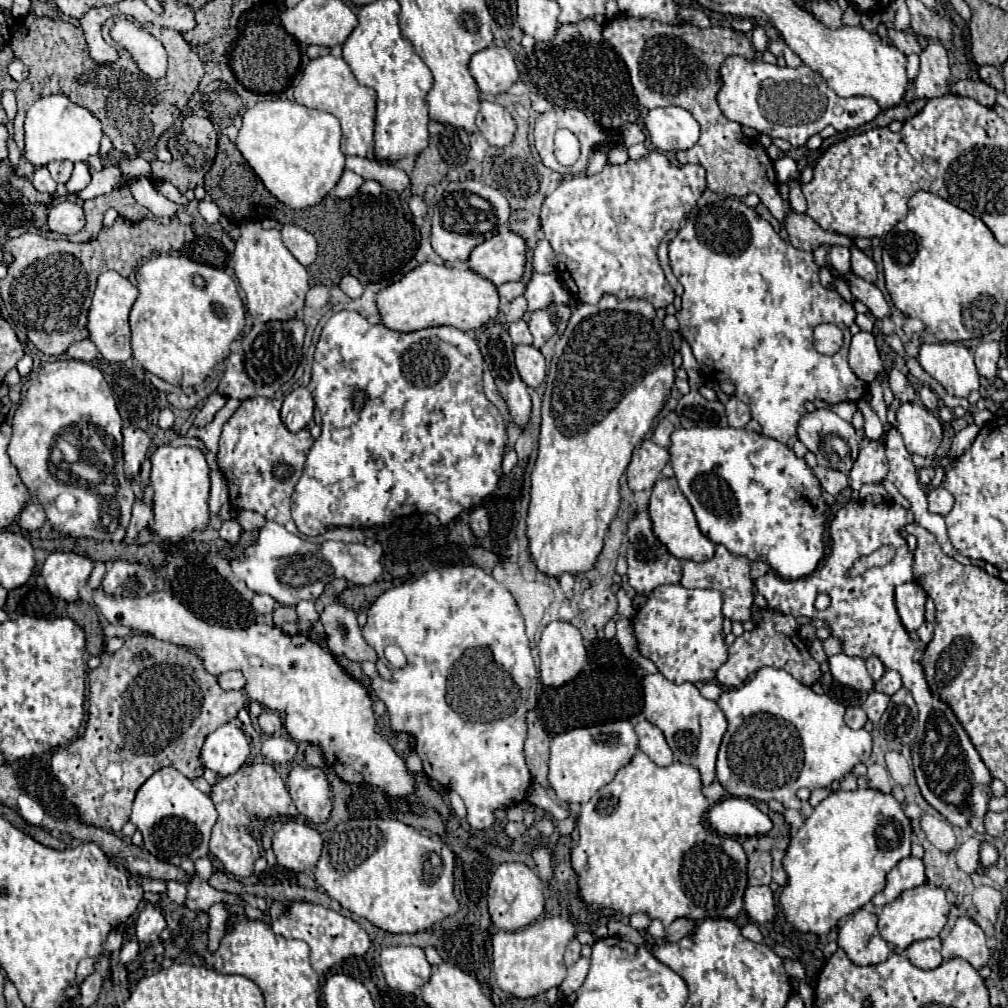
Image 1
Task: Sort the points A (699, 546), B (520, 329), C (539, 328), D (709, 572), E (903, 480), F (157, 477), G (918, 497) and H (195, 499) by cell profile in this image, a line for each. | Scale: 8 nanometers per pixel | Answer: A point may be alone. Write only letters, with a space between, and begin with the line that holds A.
A
B
C
D
E G
F H

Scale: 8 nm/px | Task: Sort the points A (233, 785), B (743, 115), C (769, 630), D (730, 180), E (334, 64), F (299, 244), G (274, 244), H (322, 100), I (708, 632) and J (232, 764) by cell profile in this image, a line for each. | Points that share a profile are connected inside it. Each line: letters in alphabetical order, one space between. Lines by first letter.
A
B
C
D
E H
F
G
I
J

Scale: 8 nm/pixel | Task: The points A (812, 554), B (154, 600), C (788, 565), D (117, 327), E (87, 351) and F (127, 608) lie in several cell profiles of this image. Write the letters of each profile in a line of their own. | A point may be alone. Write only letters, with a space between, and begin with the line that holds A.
A C
B F
D
E

